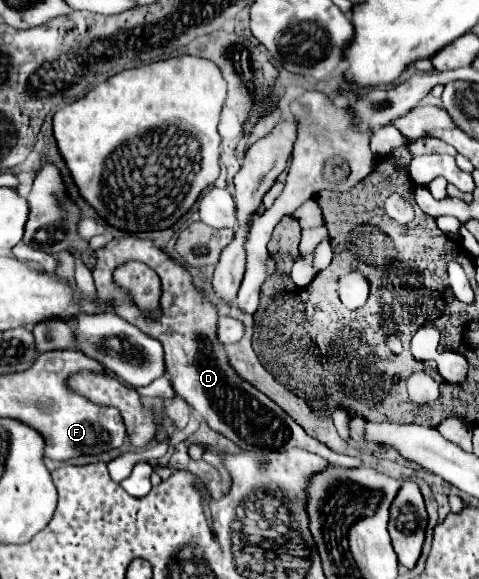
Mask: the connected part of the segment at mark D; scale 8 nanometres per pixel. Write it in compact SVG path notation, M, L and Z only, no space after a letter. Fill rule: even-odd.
M124 236L114 238L106 246L96 250L96 266L92 270L94 282L98 288L98 296L102 302L110 306L118 316L138 326L144 334L156 338L164 346L164 364L174 386L174 392L184 398L206 422L212 430L220 432L228 440L232 440L242 450L250 452L274 452L274 450L290 450L302 448L312 454L322 456L334 466L360 466L358 458L350 458L344 454L332 452L326 444L310 438L300 424L296 424L272 398L244 380L230 364L224 344L218 342L218 308L206 298L206 294L194 284L190 270L184 264L178 264L168 252L154 246L148 238ZM128 260L140 260L148 264L162 280L162 318L148 320L144 318L136 306L126 298L122 290L116 290L112 284L112 270Z

